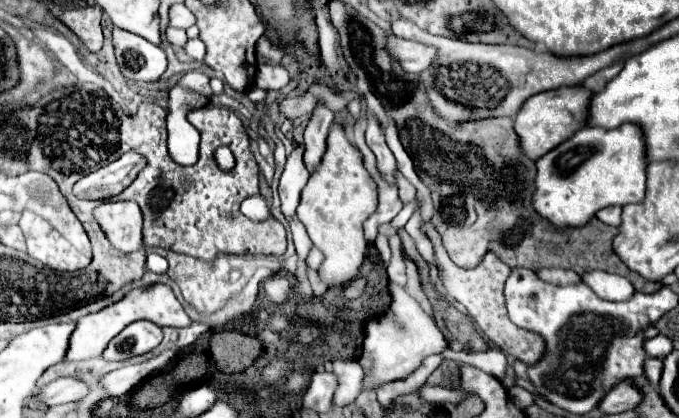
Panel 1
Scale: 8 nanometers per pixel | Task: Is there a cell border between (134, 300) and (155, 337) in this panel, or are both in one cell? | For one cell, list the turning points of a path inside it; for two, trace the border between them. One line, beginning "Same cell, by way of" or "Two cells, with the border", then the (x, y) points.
Two cells, with the border (102, 356), (111, 339), (114, 339), (115, 335), (121, 333), (127, 325), (135, 321), (152, 321), (155, 325), (162, 328)

